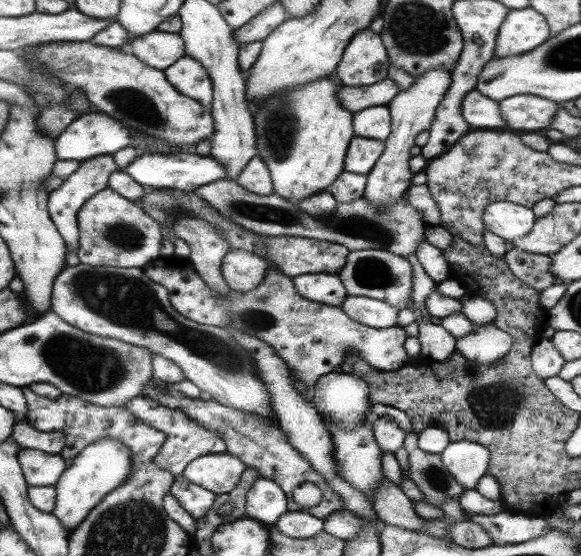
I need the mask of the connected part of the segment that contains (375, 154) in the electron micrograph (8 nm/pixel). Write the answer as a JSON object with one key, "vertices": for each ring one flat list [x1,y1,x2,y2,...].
{"vertices":[[354,136,349,142,344,170,353,174,369,174,385,148,385,142]]}

